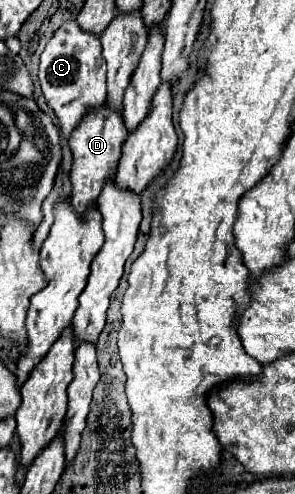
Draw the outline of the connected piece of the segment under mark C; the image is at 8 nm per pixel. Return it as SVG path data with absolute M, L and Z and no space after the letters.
M77 21L63 23L41 53L39 81L47 103L53 107L61 125L63 137L69 137L77 121L89 107L97 107L107 97L105 59L101 55L101 41L95 33L85 33Z

